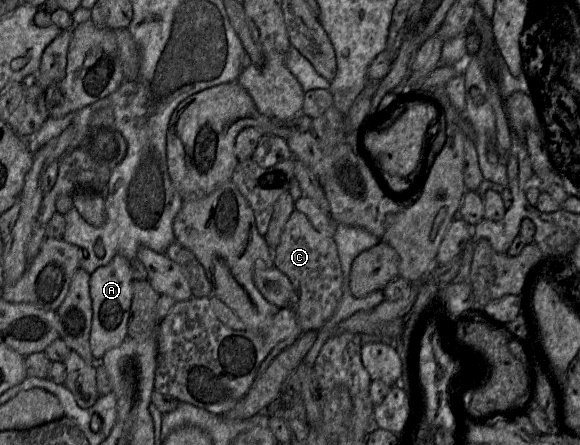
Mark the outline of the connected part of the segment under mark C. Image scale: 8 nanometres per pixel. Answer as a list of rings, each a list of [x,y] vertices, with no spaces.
[[[294,210],[272,255],[273,265],[288,277],[297,294],[297,303],[292,308],[301,332],[319,330],[335,312],[343,292],[343,275],[335,242],[319,233],[303,213]]]

